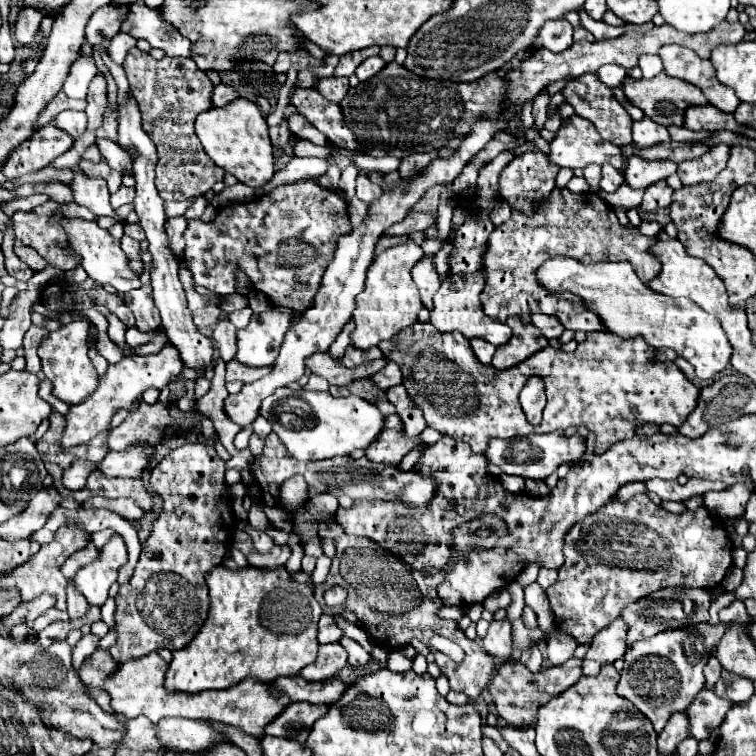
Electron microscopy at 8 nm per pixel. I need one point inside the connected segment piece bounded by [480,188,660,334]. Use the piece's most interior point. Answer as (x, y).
(586, 228)

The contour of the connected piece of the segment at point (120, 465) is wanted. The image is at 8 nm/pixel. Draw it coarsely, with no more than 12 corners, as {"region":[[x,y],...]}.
{"region":[[154,446],[108,452],[98,470],[110,478],[138,478]]}

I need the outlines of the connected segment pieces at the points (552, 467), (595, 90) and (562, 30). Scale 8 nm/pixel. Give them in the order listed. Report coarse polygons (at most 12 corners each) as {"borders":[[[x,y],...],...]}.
{"borders":[[[530,434],[542,454],[528,460],[528,478],[548,478],[562,462],[580,460],[584,438]],[[596,74],[564,88],[566,102],[614,146],[632,142],[632,118]],[[566,20],[546,22],[532,48],[562,52],[572,44],[566,38]]]}

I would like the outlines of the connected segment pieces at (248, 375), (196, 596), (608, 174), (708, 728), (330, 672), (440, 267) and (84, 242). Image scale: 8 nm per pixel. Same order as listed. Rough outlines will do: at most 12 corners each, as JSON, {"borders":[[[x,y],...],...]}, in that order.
{"borders":[[[236,360],[226,362],[226,382],[252,384],[266,376],[266,368],[248,368]],[[184,444],[150,470],[162,498],[116,596],[126,662],[184,648],[204,574],[236,522],[224,460]],[[602,166],[600,188],[604,192],[616,192],[624,182],[620,170]],[[704,688],[686,708],[690,734],[708,738],[718,728],[730,700]],[[338,642],[320,646],[318,658],[302,668],[310,682],[330,680],[346,666]],[[452,238],[436,252],[434,264],[438,274],[448,274],[448,256],[452,252]],[[50,218],[96,284],[140,288],[120,240],[96,220]]]}

